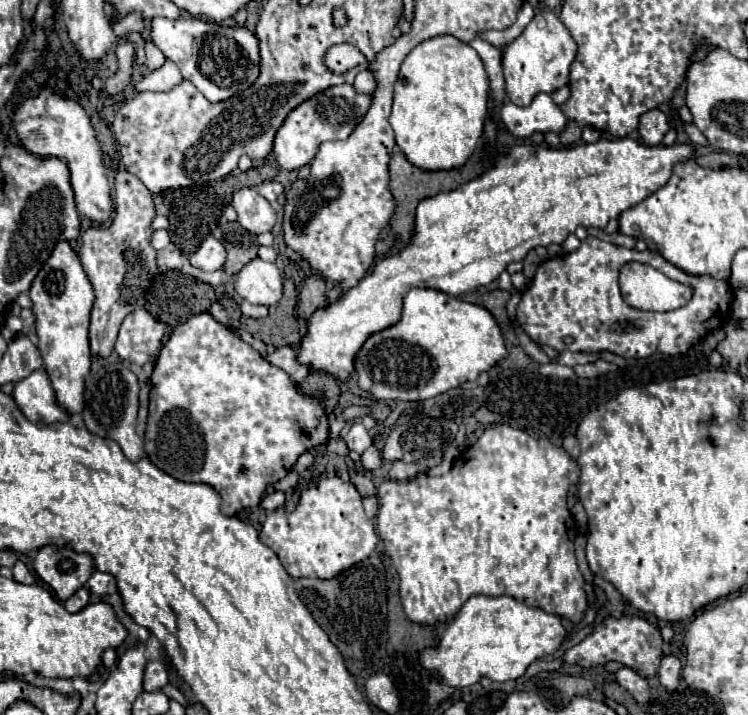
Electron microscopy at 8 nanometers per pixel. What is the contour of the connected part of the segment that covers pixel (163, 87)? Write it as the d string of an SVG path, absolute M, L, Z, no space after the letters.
M166 60L166 64L154 72L150 72L146 78L142 78L146 82L150 82L150 92L168 92L170 88L178 86L184 78L178 70L178 66L172 60Z

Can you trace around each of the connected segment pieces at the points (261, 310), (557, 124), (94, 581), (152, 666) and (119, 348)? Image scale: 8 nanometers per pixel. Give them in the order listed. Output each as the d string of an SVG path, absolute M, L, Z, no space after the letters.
M242 302L240 310L242 310L244 316L250 316L250 318L264 318L264 316L268 316L268 306L256 306L256 304L250 304L250 302Z
M540 92L534 96L530 106L516 106L506 102L500 110L500 118L508 132L518 138L528 138L534 132L556 132L560 134L566 126L566 116L562 110L552 102L550 94Z
M94 570L94 574L86 582L86 586L90 588L90 592L94 596L106 596L106 594L114 594L118 590L114 576L110 576L108 572L98 572L98 570Z
M150 660L146 664L146 670L144 670L144 690L146 692L156 692L156 690L164 688L166 684L168 684L168 674L166 674L162 662Z
M138 308L124 318L114 350L120 358L134 360L138 366L144 366L148 358L160 350L164 330L166 326L162 322L144 308Z

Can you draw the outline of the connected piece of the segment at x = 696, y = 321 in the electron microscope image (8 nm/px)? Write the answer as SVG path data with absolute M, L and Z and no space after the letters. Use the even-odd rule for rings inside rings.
M588 236L586 240L582 240L578 250L564 254L562 258L550 258L538 266L532 284L522 294L522 300L520 300L518 310L516 310L516 318L522 324L522 328L526 330L526 334L536 344L546 344L546 346L554 348L556 352L564 352L564 350L570 350L570 352L604 352L604 350L608 350L608 352L614 352L614 354L624 356L624 358L646 358L654 352L674 356L674 354L688 352L688 348L694 346L702 336L706 336L714 328L720 328L730 318L730 300L732 300L732 288L724 280L714 280L712 276L690 276L688 272L674 268L674 264L664 260L664 256L658 252L628 250L628 248L622 248L622 246L616 246L610 242L602 242L598 238ZM632 260L650 264L656 270L664 272L668 278L678 280L682 284L690 284L694 288L692 300L686 306L672 310L672 312L664 312L664 314L642 312L642 310L636 310L636 308L624 304L624 300L620 296L620 288L618 288L618 268L622 268L624 264L628 264Z

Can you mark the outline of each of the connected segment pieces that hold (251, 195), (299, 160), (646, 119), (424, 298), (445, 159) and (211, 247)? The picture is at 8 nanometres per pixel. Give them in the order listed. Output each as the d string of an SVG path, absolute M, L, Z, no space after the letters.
M242 188L234 192L232 206L238 212L238 222L252 234L270 232L276 222L274 208L268 204L264 196L258 194L258 190Z
M338 84L334 88L318 92L318 96L312 96L310 100L304 100L298 108L294 108L294 112L290 112L290 116L286 116L282 128L278 128L278 136L274 136L272 148L274 160L284 170L298 170L310 164L322 142L348 138L356 124L364 118L368 106L370 96L356 94L352 84Z
M652 108L650 112L644 112L640 116L638 132L640 132L644 144L658 146L668 130L670 130L670 122L668 122L666 114L660 108Z
M414 288L404 298L404 310L398 324L372 334L356 356L356 374L358 386L372 394L378 400L406 400L420 402L452 388L458 388L464 382L476 380L480 372L490 370L500 360L508 356L504 346L502 332L494 316L484 308L464 300L458 300L450 294L432 288Z
M444 34L420 42L402 62L398 80L394 84L394 102L390 114L390 126L396 134L396 144L406 158L424 170L452 170L460 168L474 152L476 140L482 136L488 114L488 74L484 64L470 48L470 44Z
M206 238L198 250L194 254L188 256L188 262L204 272L214 272L218 268L224 266L224 260L226 260L226 250L224 246L216 240L216 238Z

